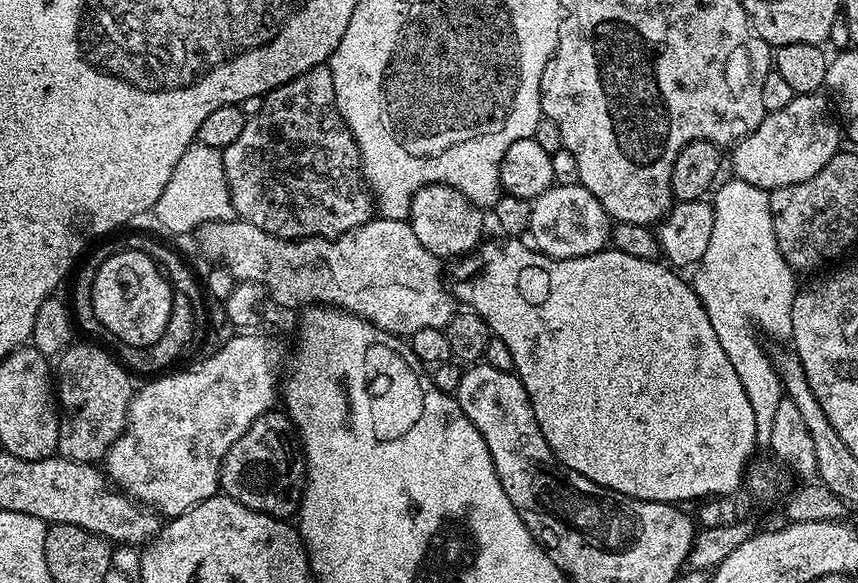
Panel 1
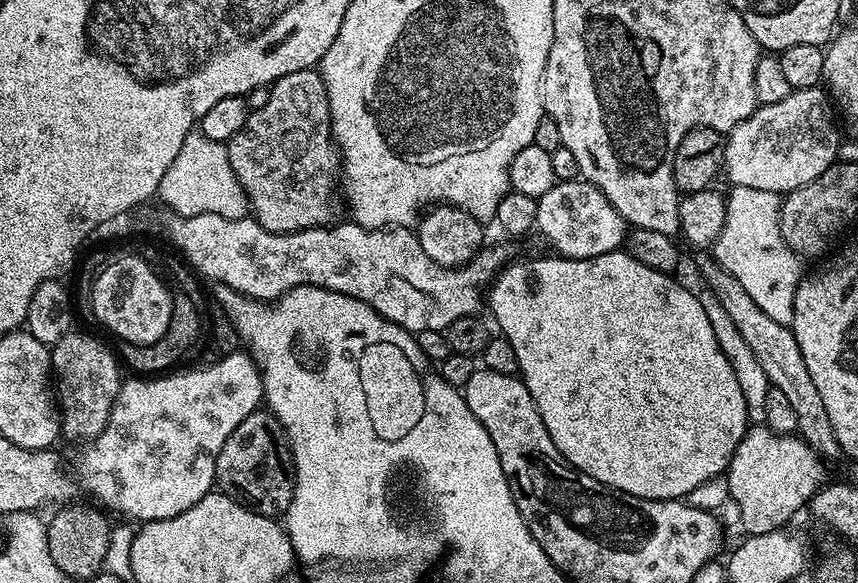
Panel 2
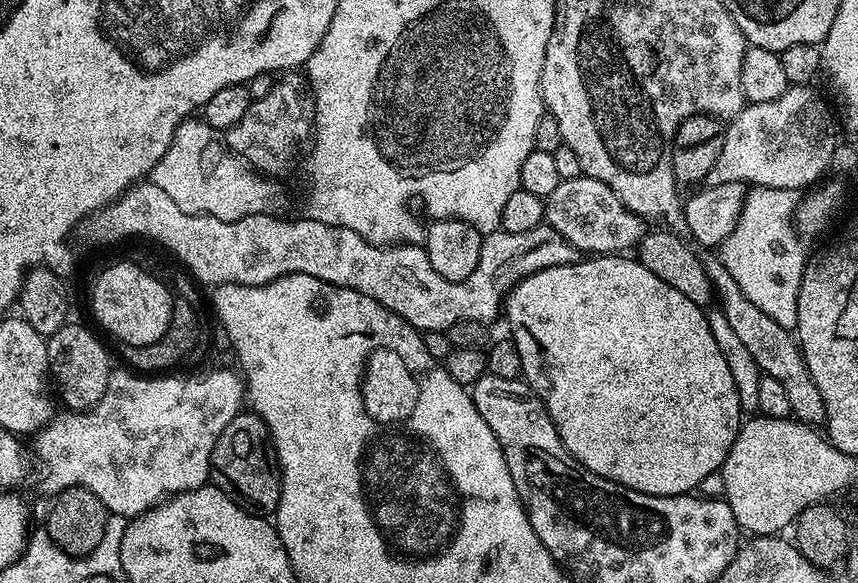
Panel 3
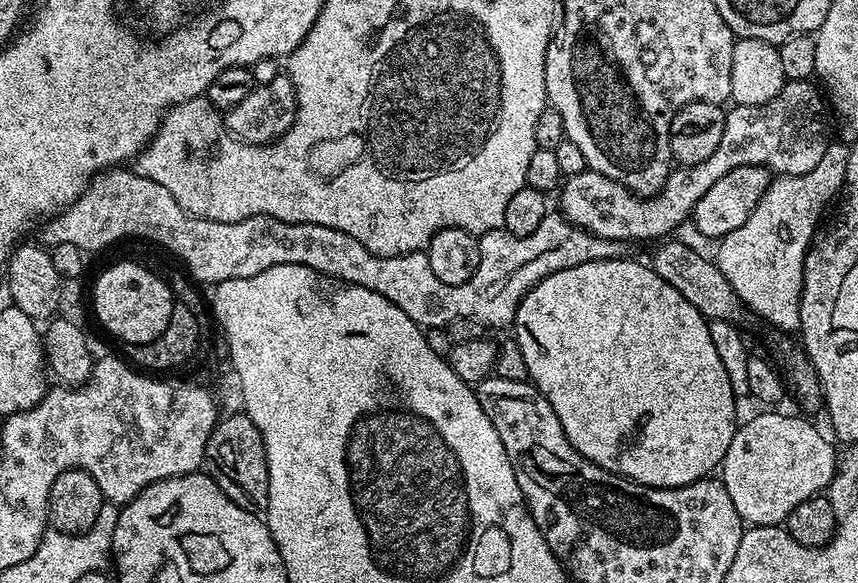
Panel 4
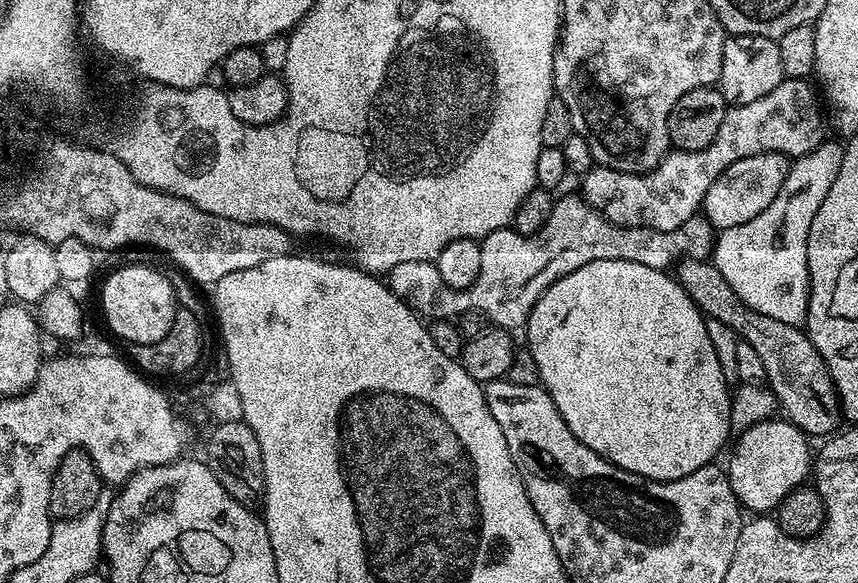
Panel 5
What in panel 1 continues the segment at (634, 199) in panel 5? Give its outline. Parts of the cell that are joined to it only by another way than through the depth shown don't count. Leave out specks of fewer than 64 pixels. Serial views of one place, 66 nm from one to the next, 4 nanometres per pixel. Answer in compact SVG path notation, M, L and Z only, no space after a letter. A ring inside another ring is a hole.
M798 94L782 110L767 113L749 136L734 145L731 175L765 190L790 186L814 178L842 148L842 131L834 108L820 94ZM553 183L540 196L531 201L530 222L527 235L537 252L552 256L555 260L582 258L609 247L613 221L608 211L586 190L584 185Z

